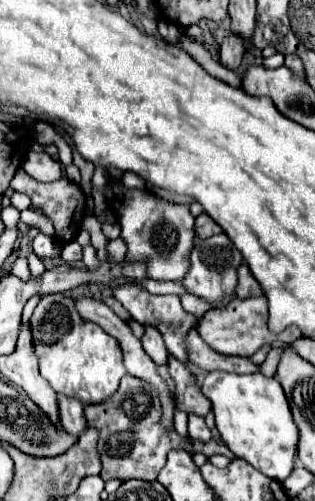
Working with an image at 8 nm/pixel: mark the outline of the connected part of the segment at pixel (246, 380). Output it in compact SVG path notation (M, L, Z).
M211 371L205 375L201 391L211 401L215 423L225 445L239 459L245 459L263 475L277 481L285 481L293 469L299 431L293 423L289 403L279 381L275 377L265 377L263 373L237 375L225 371Z

